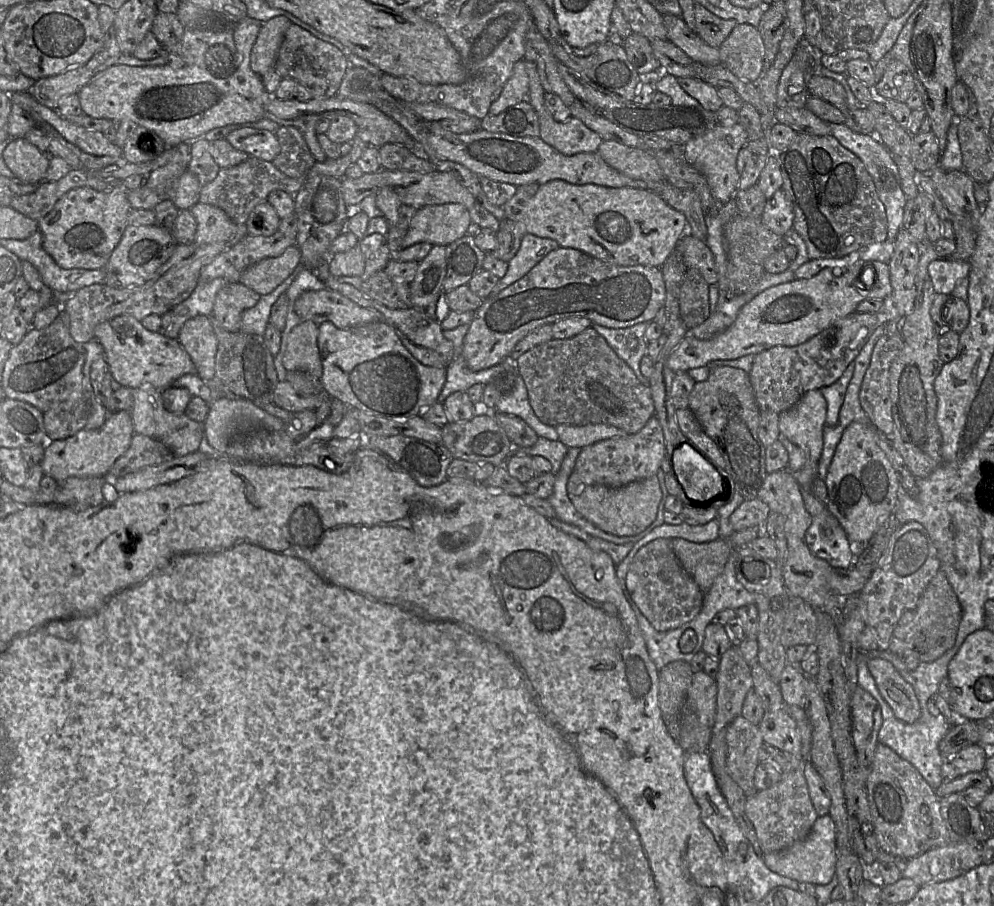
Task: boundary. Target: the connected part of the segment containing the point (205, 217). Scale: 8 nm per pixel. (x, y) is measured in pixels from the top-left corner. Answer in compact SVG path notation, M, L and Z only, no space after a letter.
M197 203L190 211L197 223L195 244L225 242L237 231L237 224L216 206Z

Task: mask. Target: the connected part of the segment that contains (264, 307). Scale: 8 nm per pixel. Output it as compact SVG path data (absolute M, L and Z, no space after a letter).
M301 263L274 291L266 295L261 295L255 306L246 309L242 313L241 330L243 332L264 335L265 329L270 322L270 313L273 304L282 293L286 293L286 290L303 268L304 265Z

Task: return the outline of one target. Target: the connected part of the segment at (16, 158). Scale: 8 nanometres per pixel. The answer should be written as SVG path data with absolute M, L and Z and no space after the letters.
M18 138L10 139L3 150L3 160L16 178L29 184L39 184L46 179L50 155L25 138Z

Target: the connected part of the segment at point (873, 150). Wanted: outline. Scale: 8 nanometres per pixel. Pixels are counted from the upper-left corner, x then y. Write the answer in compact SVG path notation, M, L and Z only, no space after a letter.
M829 123L832 135L842 146L853 152L864 163L876 186L877 194L885 206L888 220L888 240L895 241L902 227L906 196L900 186L900 175L893 155L888 148L873 134L854 132L845 123Z

